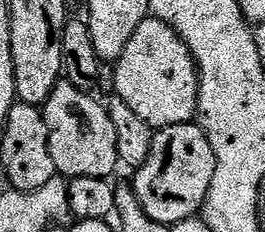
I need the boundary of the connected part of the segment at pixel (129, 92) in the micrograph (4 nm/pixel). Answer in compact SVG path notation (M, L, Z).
M150 16L143 20L143 24L139 24L139 28L135 28L135 36L131 36L131 44L127 44L114 70L117 70L113 74L116 97L121 98L123 104L128 104L142 120L147 120L149 126L174 126L196 119L197 66L187 44L183 44L181 38L163 20Z

